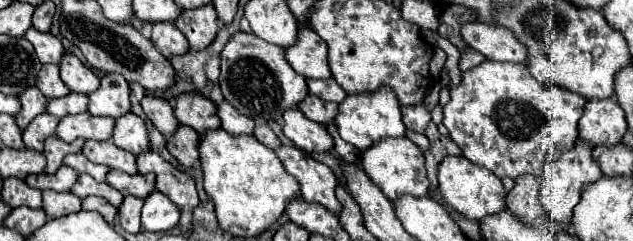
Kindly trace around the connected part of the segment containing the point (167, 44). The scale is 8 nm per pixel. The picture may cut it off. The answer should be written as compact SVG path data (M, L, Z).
M154 22L152 24L152 42L164 56L188 52L186 36L172 22Z

